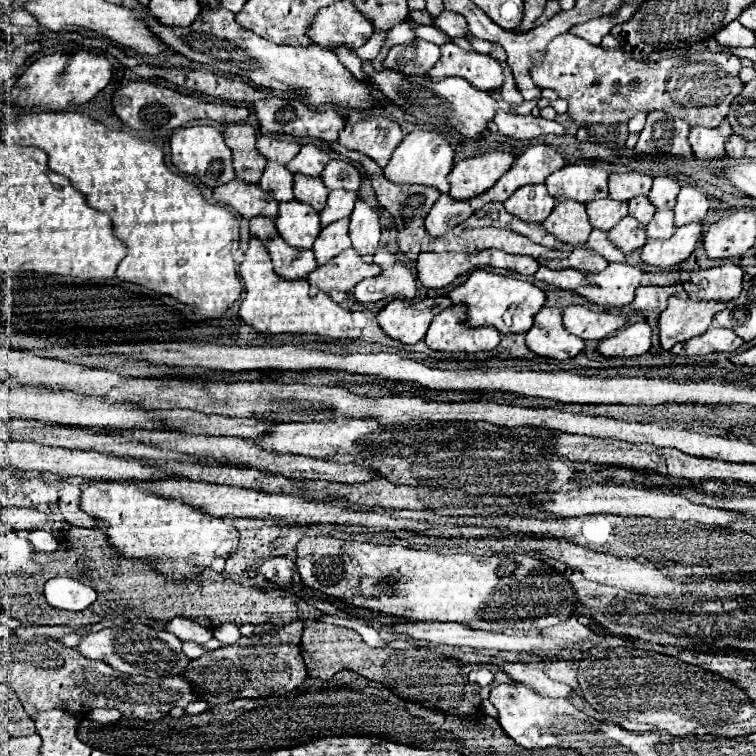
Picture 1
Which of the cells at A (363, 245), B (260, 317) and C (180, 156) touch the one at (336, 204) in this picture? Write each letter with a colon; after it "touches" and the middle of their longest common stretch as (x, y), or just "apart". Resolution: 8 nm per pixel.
A: touches (353, 208)
B: apart
C: apart

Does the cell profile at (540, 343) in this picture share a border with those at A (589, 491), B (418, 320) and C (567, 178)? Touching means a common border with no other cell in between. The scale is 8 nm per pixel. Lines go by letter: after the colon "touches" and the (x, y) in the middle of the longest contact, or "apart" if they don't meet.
A: apart
B: apart
C: apart

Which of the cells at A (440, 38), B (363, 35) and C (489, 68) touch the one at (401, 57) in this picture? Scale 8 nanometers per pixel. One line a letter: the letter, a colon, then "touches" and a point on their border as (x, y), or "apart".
A: touches (429, 41)
B: apart
C: touches (436, 62)

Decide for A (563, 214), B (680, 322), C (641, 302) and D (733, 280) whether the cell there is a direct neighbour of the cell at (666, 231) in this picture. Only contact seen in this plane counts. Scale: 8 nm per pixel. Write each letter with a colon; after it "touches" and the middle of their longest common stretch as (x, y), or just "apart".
A: apart
B: apart
C: apart
D: apart

